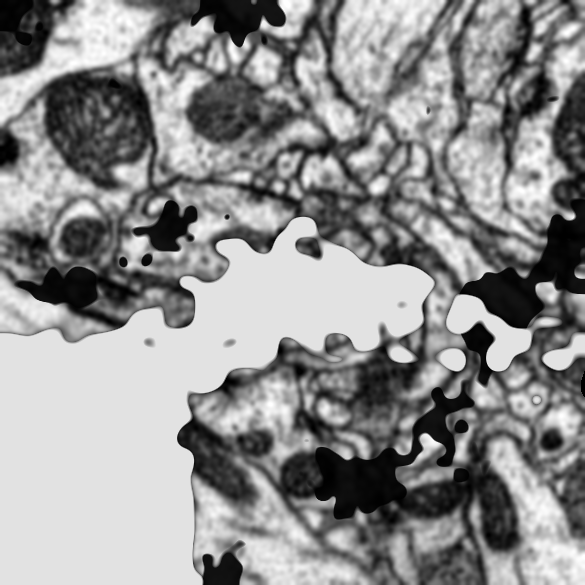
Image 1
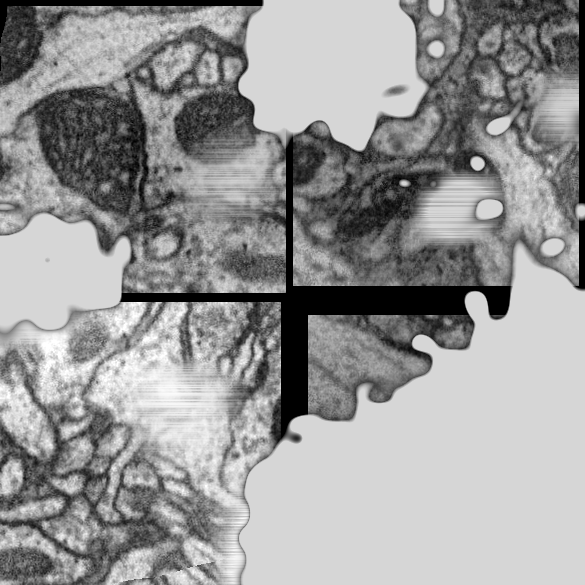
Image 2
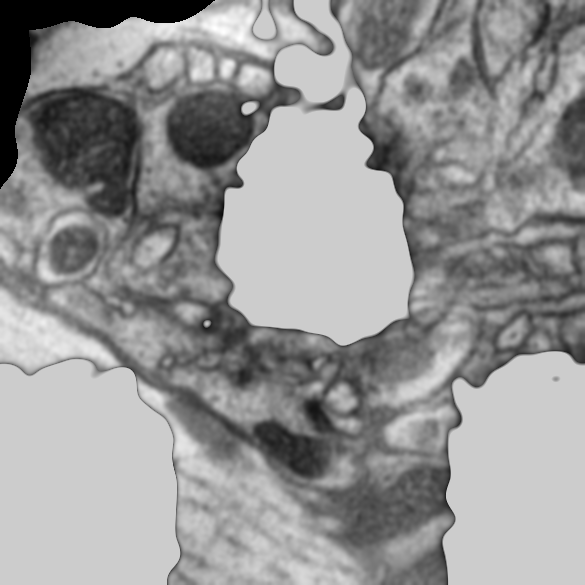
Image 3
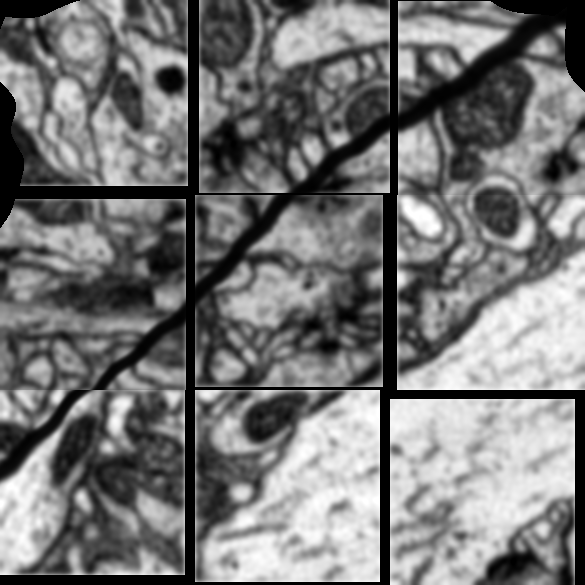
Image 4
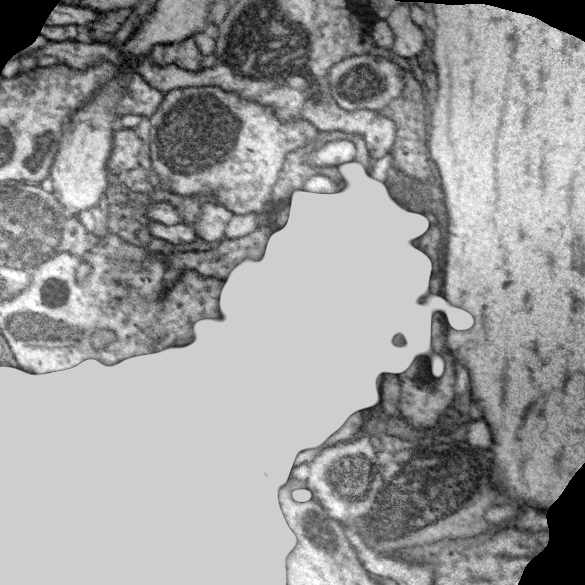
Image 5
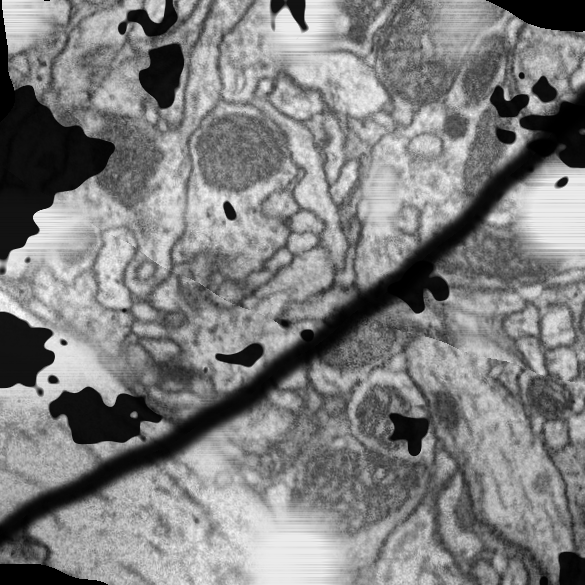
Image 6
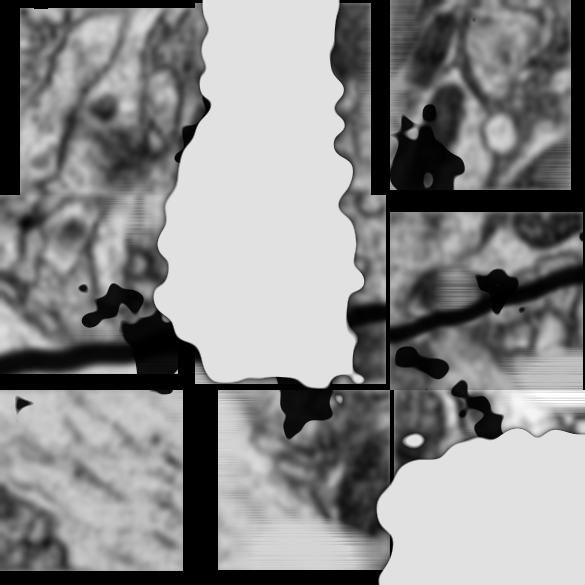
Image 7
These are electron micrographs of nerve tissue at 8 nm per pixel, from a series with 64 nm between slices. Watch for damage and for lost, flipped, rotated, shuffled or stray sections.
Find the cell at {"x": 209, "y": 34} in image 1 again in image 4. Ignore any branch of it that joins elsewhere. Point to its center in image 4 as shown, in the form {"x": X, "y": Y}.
{"x": 441, "y": 62}

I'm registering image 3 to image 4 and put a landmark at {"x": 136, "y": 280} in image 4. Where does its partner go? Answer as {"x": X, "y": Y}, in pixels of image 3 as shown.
{"x": 449, "y": 250}

